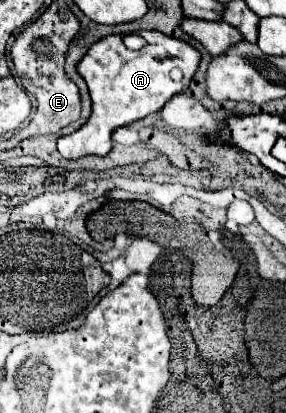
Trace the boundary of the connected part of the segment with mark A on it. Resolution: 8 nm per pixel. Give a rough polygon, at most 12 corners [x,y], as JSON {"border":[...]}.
{"border":[[155,30],[119,34],[77,64],[93,110],[63,158],[107,156],[117,128],[189,86],[201,54]]}

